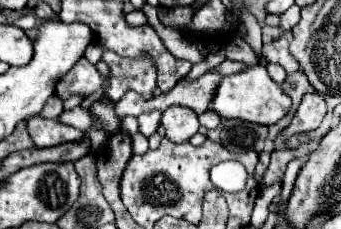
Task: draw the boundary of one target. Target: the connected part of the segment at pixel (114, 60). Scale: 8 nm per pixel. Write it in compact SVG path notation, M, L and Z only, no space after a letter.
M111 51L103 53L103 61L111 69L111 81L107 89L109 101L119 101L127 91L134 90L145 99L153 96L157 87L155 67L147 59L125 59Z

